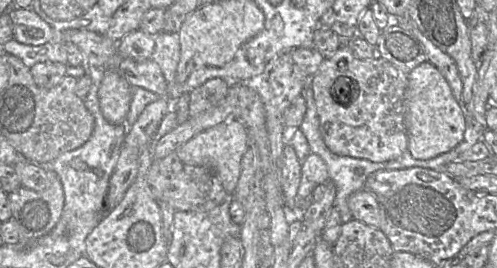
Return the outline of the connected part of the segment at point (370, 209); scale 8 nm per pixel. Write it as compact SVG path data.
M366 187L354 192L349 197L349 209L353 219L359 220L367 225L380 229L385 235L387 226L386 214L374 194Z

